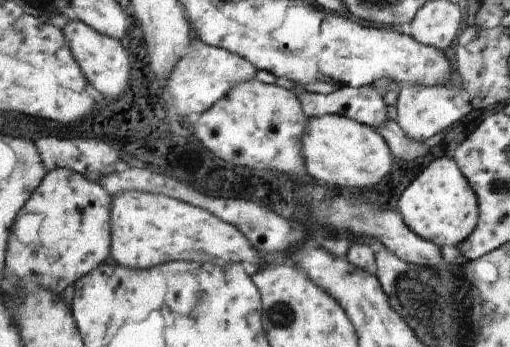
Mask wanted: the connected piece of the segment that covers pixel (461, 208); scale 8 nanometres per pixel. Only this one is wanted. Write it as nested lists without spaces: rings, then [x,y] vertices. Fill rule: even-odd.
[[[435,158],[406,187],[398,203],[398,211],[404,223],[416,235],[432,243],[444,246],[457,246],[466,241],[477,226],[479,207],[474,190],[462,175],[453,158]]]

